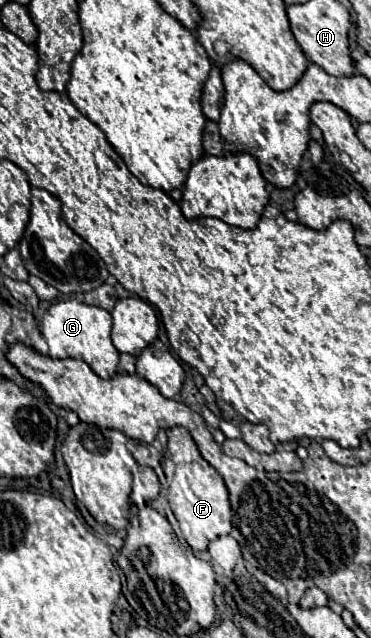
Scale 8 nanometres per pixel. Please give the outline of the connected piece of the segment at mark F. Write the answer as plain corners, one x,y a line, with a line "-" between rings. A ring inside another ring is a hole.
175,426
167,432
167,436
169,446
163,458
163,472
169,484
169,506
179,520
185,542
193,550
207,550
207,544
215,536
231,532
231,508
227,488
217,470
207,460
203,460
191,434
185,428

